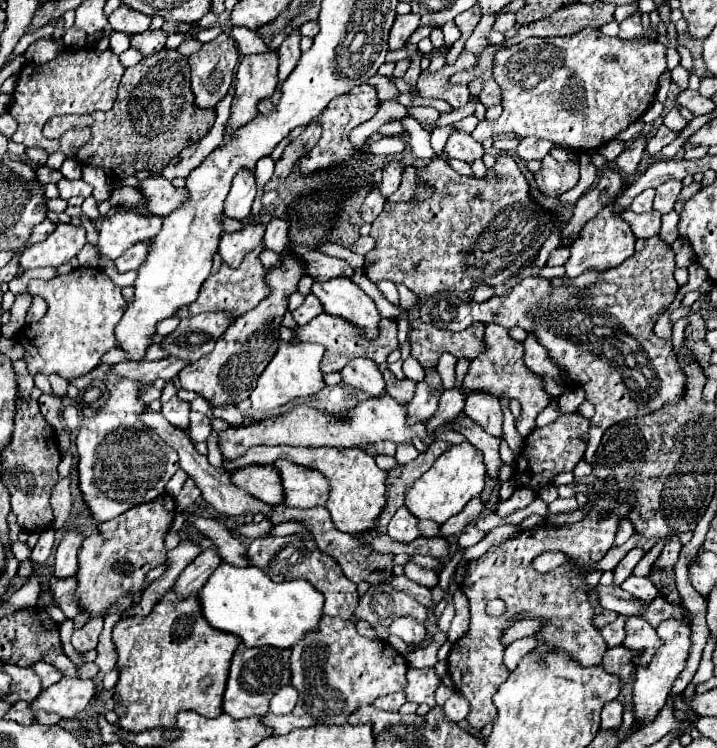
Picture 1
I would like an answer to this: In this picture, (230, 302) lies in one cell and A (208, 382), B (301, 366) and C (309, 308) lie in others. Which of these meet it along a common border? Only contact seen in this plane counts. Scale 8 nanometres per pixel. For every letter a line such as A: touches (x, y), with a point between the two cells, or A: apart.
A: touches (261, 299)
B: apart
C: apart

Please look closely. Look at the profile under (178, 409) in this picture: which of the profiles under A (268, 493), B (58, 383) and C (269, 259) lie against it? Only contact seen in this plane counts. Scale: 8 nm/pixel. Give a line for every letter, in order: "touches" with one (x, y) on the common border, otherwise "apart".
A: apart
B: apart
C: apart

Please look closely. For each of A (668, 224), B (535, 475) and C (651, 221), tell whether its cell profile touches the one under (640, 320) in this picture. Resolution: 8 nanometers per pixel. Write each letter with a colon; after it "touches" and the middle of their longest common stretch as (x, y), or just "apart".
A: touches (663, 239)
B: touches (588, 438)
C: touches (647, 237)

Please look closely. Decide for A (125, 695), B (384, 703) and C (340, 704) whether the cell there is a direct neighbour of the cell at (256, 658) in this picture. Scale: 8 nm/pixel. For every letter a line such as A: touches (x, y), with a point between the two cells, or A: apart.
A: touches (227, 678)
B: apart
C: touches (289, 666)

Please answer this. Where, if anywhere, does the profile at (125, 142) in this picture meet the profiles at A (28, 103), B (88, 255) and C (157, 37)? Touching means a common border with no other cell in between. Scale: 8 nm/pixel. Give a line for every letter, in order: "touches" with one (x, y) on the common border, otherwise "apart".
A: touches (114, 100)
B: apart
C: touches (154, 52)

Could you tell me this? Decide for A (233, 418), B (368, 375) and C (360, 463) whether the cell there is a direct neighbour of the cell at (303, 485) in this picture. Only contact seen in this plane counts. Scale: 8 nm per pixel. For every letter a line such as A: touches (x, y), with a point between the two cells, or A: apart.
A: apart
B: apart
C: touches (318, 471)

